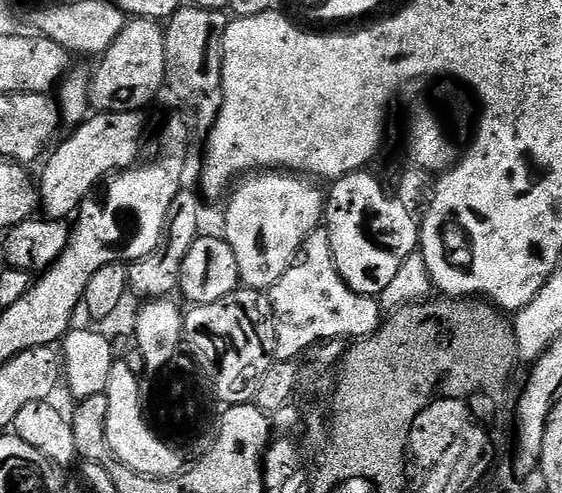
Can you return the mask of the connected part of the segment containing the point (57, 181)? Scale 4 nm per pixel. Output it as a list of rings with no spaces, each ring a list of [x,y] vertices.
[[[97,111],[73,131],[76,133],[69,140],[64,140],[57,146],[56,153],[49,158],[48,165],[44,168],[44,173],[38,176],[39,207],[47,219],[64,220],[71,217],[79,209],[81,202],[93,195],[101,181],[133,167],[141,159],[140,143],[144,140],[142,116],[139,111]]]

